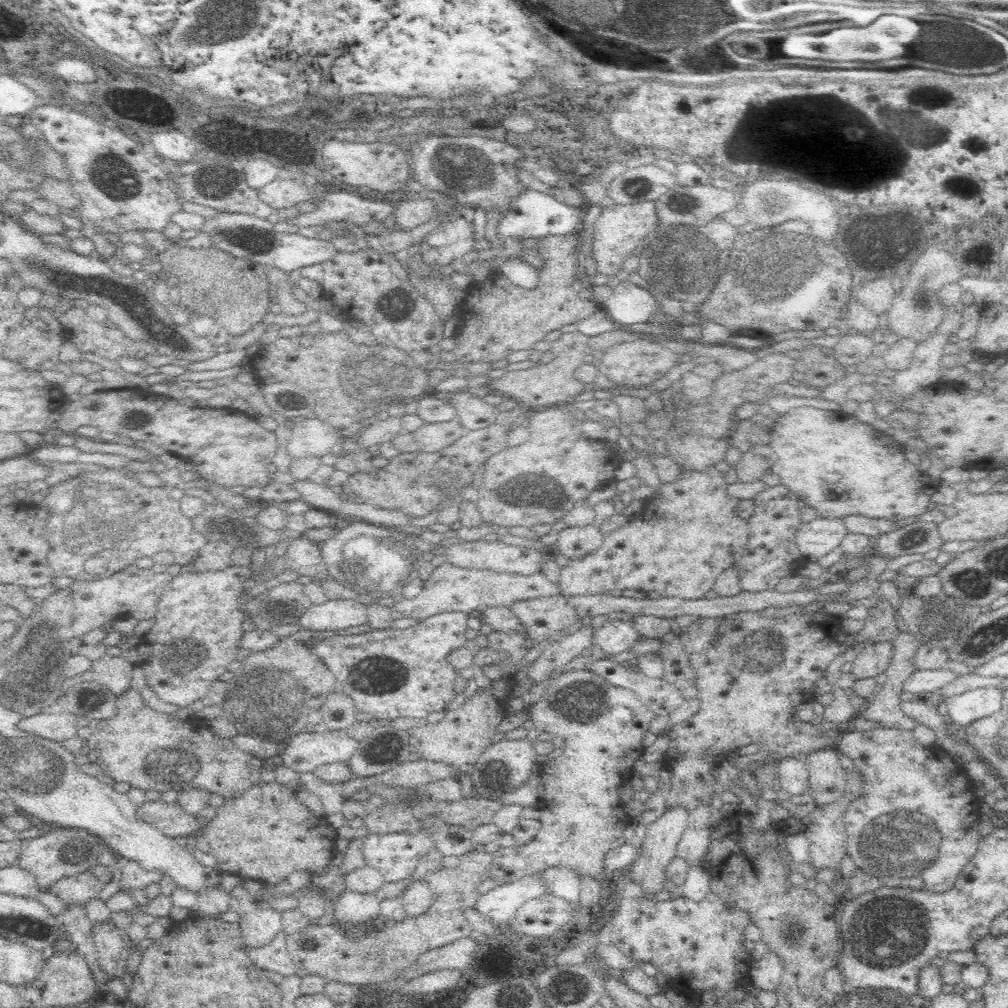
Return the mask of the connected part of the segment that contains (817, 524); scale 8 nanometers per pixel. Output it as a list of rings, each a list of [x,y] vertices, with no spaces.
[[[816,518],[816,520],[802,523],[802,527],[796,532],[794,541],[799,552],[815,560],[826,556],[828,552],[840,546],[846,534],[848,530],[840,520]]]

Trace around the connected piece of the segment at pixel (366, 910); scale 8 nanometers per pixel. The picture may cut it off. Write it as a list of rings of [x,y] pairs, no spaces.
[[[345,890],[334,904],[335,925],[345,932],[348,926],[360,926],[380,916],[380,894]]]

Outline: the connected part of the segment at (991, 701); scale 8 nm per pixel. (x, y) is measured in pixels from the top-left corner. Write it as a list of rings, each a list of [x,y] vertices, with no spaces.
[[[987,686],[967,690],[964,694],[950,696],[942,701],[948,706],[950,724],[961,730],[973,721],[990,717],[1001,710],[1003,689],[1000,686]]]

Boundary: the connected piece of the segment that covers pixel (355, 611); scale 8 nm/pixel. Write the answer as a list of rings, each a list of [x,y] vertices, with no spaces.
[[[350,599],[330,600],[311,604],[296,620],[304,629],[324,631],[329,627],[360,626],[368,623],[367,605]]]

